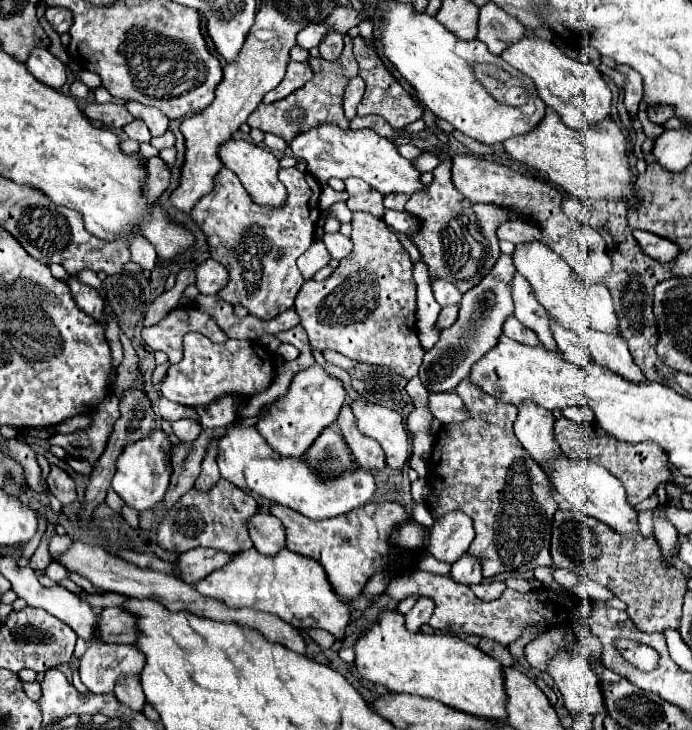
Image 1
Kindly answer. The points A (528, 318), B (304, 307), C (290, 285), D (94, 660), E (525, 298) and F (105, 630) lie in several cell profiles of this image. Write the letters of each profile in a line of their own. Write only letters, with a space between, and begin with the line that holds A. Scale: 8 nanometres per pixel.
A E
B
C
D
F

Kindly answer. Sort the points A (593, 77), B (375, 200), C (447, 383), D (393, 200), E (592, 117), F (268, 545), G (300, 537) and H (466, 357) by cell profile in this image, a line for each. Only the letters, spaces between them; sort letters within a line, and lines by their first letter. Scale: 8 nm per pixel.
A E
B
C H
D
F
G

